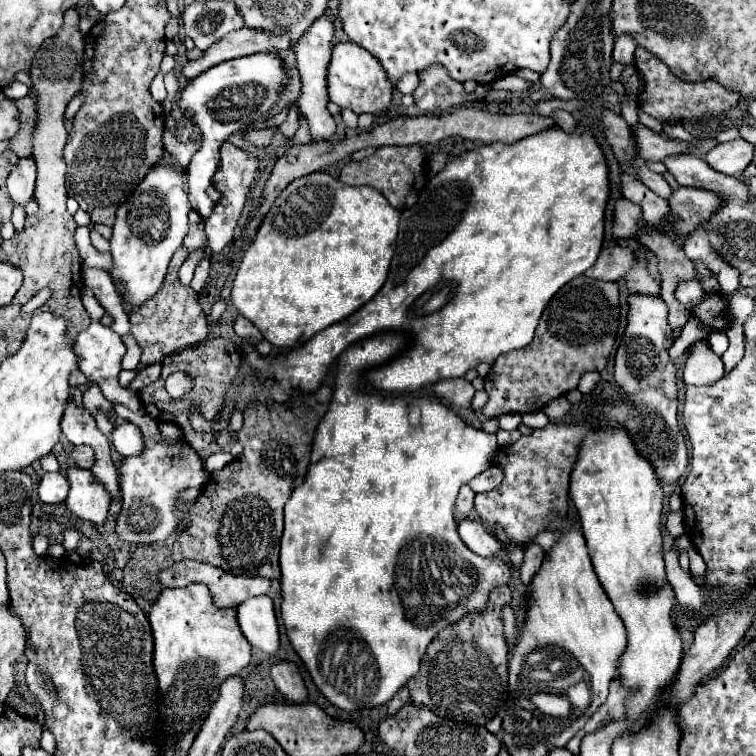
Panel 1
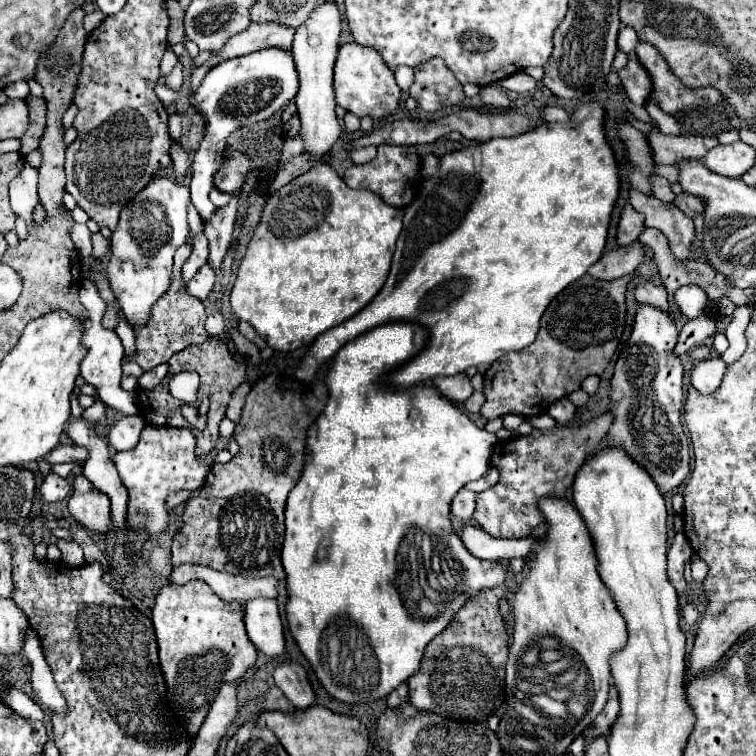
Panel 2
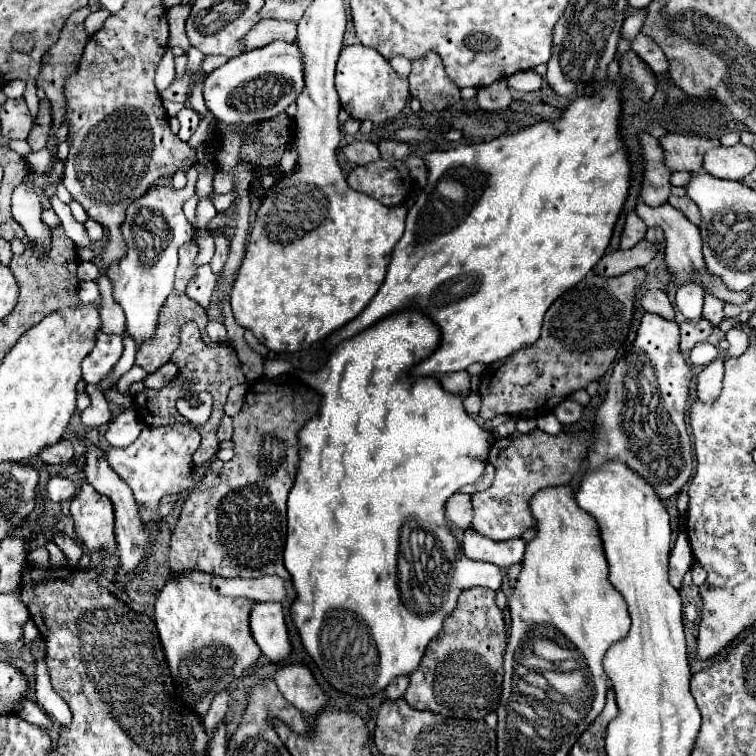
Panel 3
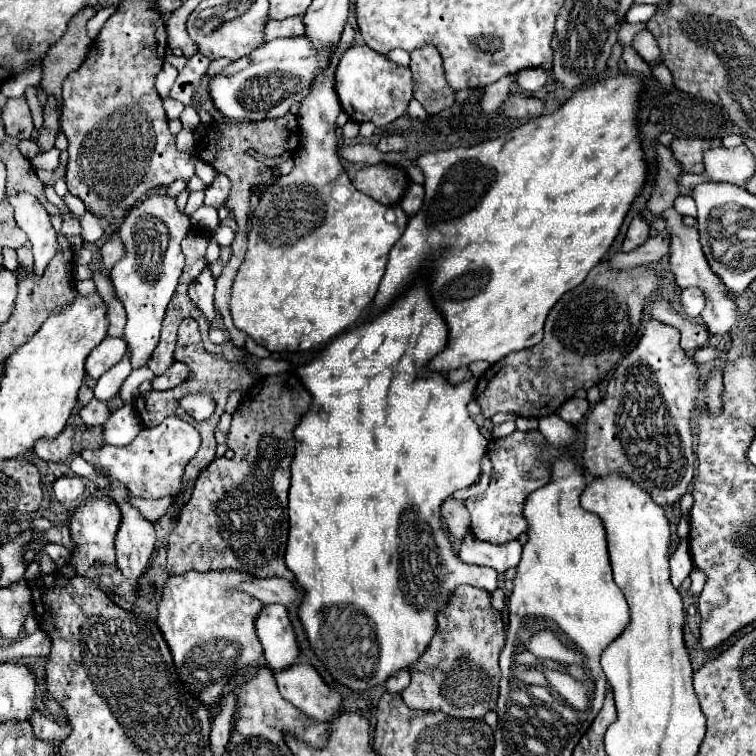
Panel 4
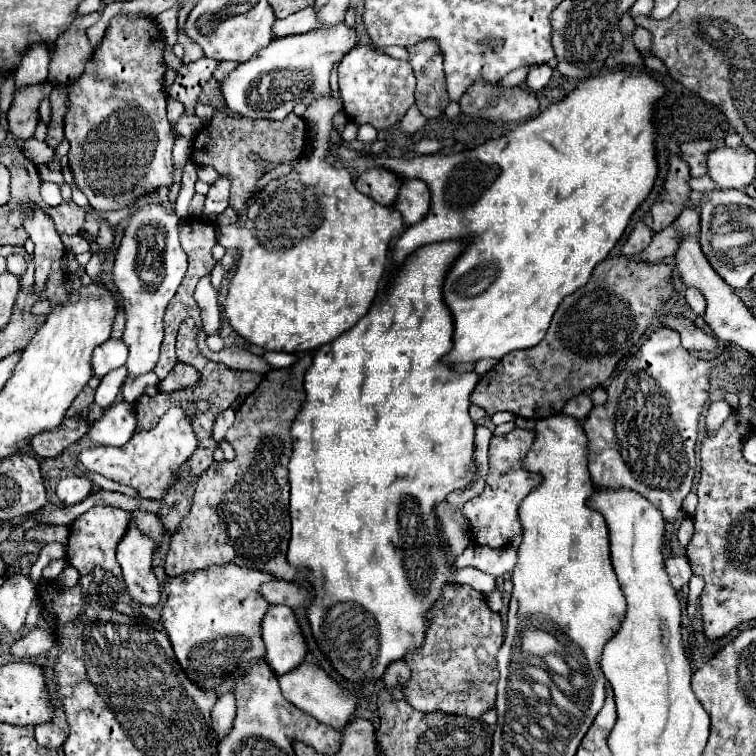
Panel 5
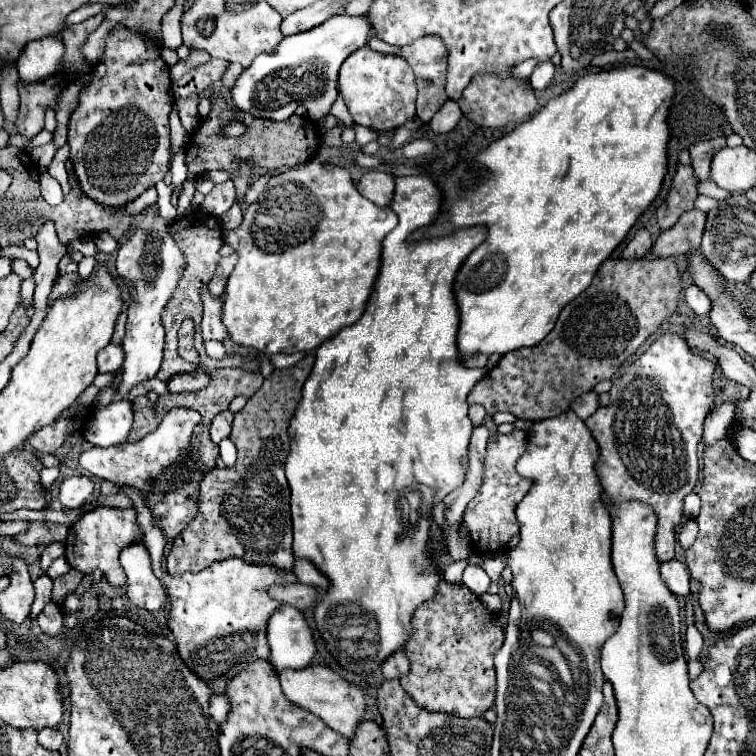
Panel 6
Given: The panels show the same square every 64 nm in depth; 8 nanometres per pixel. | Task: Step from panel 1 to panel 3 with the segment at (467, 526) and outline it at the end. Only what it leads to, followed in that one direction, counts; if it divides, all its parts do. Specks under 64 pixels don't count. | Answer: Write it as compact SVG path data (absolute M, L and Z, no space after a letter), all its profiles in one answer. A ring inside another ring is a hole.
M468 528L468 532L464 532L464 538L462 538L462 550L468 558L484 560L500 568L508 568L512 564L522 562L524 548L526 548L526 540L522 538L496 542L496 540L488 540L486 536L480 536L472 528Z

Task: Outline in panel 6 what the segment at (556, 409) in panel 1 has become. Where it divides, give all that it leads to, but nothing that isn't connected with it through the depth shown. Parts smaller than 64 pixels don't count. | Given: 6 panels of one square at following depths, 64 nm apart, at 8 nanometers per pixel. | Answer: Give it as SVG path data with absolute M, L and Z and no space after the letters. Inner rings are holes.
M586 392L584 396L578 396L570 404L570 410L574 410L576 416L580 416L582 420L586 420L588 416L592 416L598 410L598 396L594 392Z

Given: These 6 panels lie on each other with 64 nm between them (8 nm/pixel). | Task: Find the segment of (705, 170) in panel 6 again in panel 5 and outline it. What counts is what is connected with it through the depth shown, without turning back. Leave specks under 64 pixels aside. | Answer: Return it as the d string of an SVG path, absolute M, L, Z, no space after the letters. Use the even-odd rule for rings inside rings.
M692 140L680 144L680 158L688 162L690 176L704 176L706 174L706 154L716 146L724 146L719 140Z

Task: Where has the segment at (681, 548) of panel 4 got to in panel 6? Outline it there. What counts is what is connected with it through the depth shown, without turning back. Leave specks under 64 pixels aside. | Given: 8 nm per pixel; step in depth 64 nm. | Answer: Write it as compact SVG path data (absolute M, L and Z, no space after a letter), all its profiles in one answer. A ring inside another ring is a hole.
M668 560L668 562L662 562L660 566L660 572L662 572L662 578L666 582L666 586L676 594L676 596L686 596L690 592L690 572L686 568L684 562L680 560Z

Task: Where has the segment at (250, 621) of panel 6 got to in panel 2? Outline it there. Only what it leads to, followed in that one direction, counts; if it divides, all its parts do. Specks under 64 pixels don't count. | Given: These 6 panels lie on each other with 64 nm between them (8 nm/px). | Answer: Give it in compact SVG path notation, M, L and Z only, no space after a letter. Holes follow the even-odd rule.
M192 580L184 586L166 584L152 608L160 668L168 684L168 704L184 722L188 736L196 736L210 702L224 682L236 682L254 664L256 648L244 628L244 610L238 602L222 602L208 584Z

